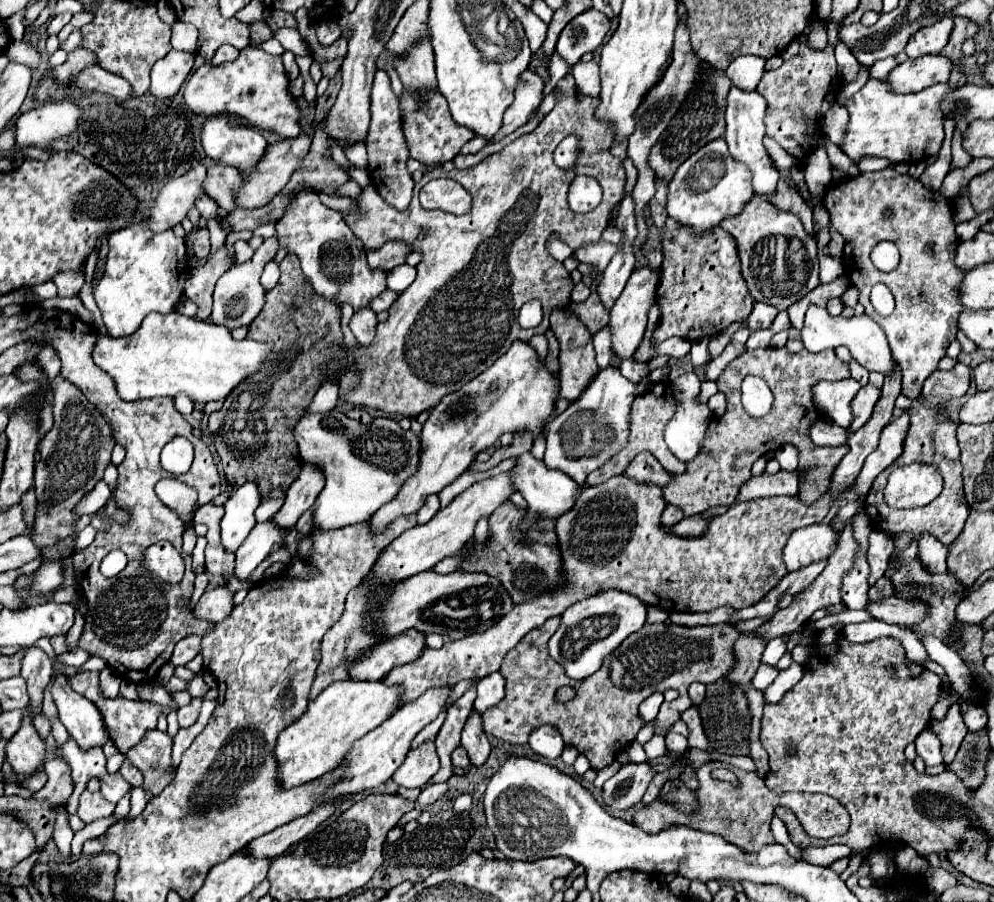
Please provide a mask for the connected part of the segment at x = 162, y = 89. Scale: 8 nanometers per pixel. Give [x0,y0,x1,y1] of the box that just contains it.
[151,49,195,99]

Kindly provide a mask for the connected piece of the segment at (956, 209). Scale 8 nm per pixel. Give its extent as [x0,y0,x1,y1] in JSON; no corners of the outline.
[953,187,975,223]

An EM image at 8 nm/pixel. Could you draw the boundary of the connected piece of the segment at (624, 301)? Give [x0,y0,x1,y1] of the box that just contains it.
[609,265,659,359]

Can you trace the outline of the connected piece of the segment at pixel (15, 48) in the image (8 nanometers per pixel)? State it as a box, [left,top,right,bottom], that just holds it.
[7,41,41,69]

